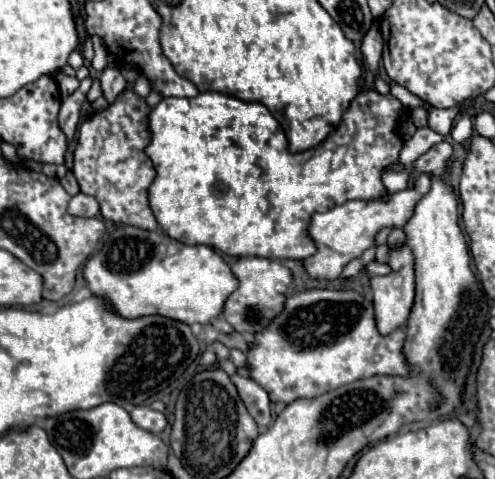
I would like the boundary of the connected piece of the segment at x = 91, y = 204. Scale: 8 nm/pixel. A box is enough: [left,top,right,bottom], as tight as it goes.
[68,192,100,218]

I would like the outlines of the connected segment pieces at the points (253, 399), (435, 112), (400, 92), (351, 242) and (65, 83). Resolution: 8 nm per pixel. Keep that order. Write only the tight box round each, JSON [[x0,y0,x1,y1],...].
[[232,374,272,428],[430,98,474,136],[390,82,422,110],[304,174,432,280],[56,74,78,96]]

